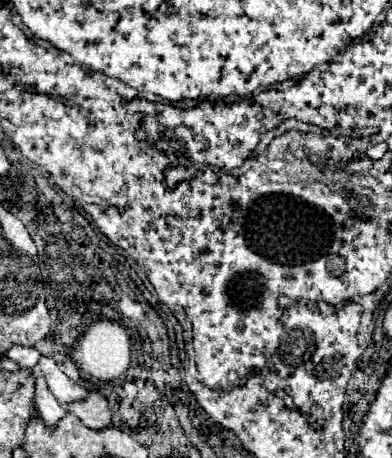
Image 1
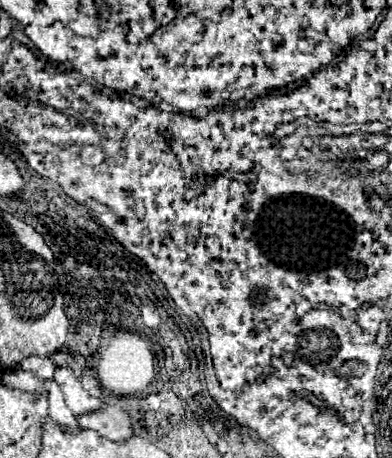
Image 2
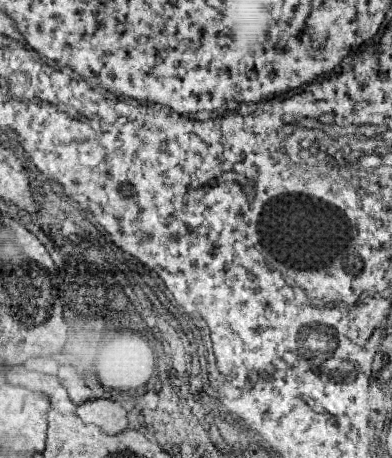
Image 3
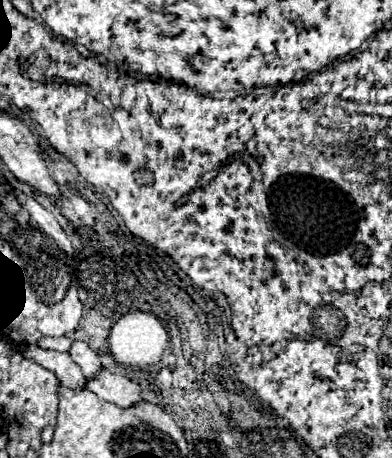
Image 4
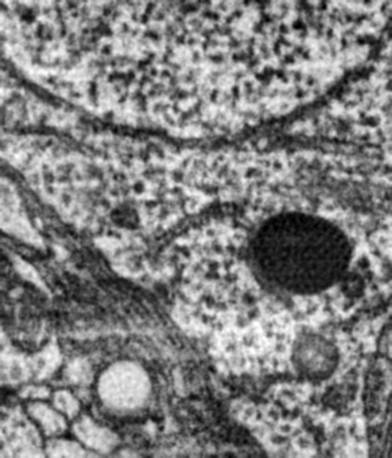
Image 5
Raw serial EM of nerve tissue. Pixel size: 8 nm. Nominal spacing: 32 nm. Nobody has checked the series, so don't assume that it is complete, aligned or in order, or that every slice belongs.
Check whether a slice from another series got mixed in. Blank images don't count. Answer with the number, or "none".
none

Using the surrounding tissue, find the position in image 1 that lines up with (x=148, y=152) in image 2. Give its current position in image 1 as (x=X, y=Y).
(x=132, y=142)

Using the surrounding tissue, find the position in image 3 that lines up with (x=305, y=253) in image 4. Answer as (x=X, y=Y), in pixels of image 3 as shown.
(x=293, y=269)

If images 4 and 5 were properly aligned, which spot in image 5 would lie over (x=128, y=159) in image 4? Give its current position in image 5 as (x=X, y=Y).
(x=107, y=200)

